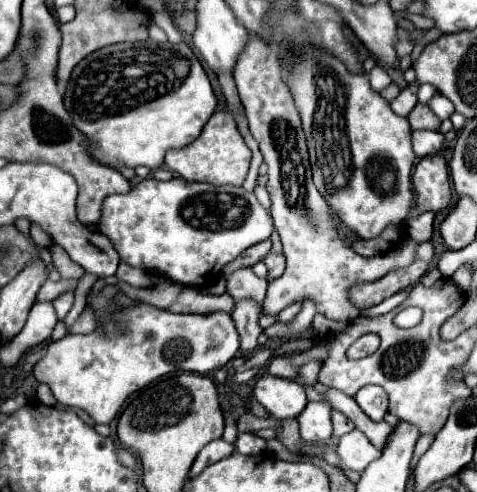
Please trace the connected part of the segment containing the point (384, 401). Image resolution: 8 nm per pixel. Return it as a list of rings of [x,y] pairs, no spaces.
[[[366,385],[354,395],[358,407],[372,419],[372,421],[382,421],[384,413],[388,411],[388,397],[384,389],[378,385]]]

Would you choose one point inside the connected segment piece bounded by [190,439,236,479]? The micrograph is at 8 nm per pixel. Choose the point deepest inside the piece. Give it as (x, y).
(217, 450)

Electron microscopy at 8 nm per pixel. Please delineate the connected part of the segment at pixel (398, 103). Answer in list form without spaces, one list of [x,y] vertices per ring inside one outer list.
[[[408,85],[390,105],[392,105],[392,109],[398,113],[398,115],[402,115],[402,117],[408,117],[408,113],[414,109],[414,105],[418,103],[418,85]]]

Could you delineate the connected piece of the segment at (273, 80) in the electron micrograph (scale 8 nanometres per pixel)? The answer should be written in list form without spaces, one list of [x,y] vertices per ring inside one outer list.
[[[258,35],[248,37],[244,51],[240,53],[234,69],[240,101],[246,109],[250,131],[260,145],[264,163],[268,165],[268,193],[272,201],[272,219],[280,235],[286,269],[268,287],[264,299],[264,311],[278,315],[288,305],[310,299],[316,311],[334,321],[354,321],[360,309],[350,301],[350,289],[360,283],[372,283],[384,277],[388,271],[410,265],[416,257],[420,243],[408,239],[402,241],[396,251],[362,257],[358,255],[338,231],[338,221],[326,201],[320,197],[312,183],[312,171],[308,163],[308,149],[302,131],[300,113],[294,105],[292,93],[282,79],[282,67],[278,63],[276,49],[266,45]]]

